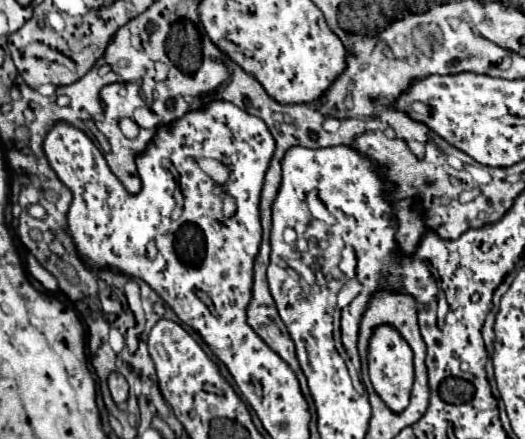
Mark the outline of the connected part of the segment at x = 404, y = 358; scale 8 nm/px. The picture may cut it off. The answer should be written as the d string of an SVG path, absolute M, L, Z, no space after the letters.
M380 324L374 328L368 342L368 372L370 372L370 380L376 394L386 402L386 406L394 414L400 414L410 400L414 368L412 368L412 348L408 346L408 342L400 336L396 328L388 324Z

